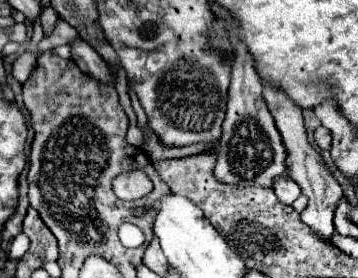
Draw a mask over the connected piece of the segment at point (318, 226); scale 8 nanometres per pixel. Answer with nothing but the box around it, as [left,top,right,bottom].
[264,84,342,240]

